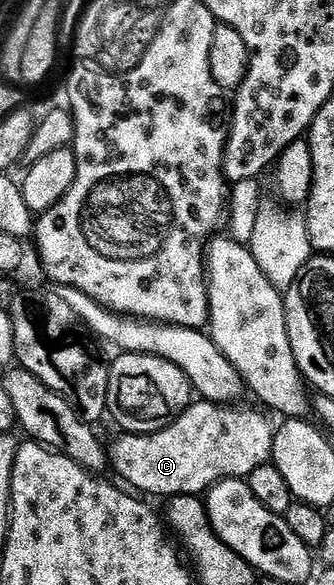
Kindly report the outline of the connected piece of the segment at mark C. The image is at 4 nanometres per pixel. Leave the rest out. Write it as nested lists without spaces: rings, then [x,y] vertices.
[[[195,400],[172,426],[155,434],[120,433],[120,438],[109,446],[110,465],[113,470],[115,466],[132,491],[140,490],[135,491],[140,495],[199,496],[222,479],[246,480],[253,468],[261,468],[272,461],[275,430],[266,413],[235,409],[239,408]]]

